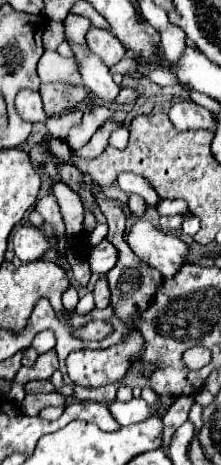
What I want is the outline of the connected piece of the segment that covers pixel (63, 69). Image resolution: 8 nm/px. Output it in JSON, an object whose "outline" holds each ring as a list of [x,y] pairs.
{"outline":[[[45,51],[37,63],[37,75],[45,81],[59,81],[67,85],[81,85],[81,73],[75,65],[77,59],[65,59],[57,51]]]}

